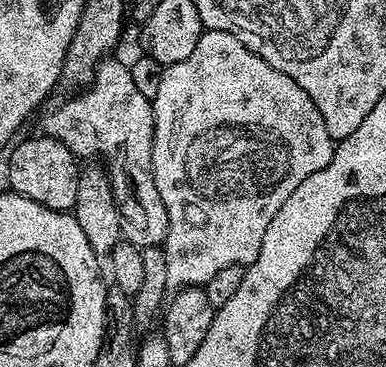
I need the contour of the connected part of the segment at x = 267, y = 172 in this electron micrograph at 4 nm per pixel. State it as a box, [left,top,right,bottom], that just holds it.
[152,29,335,291]

